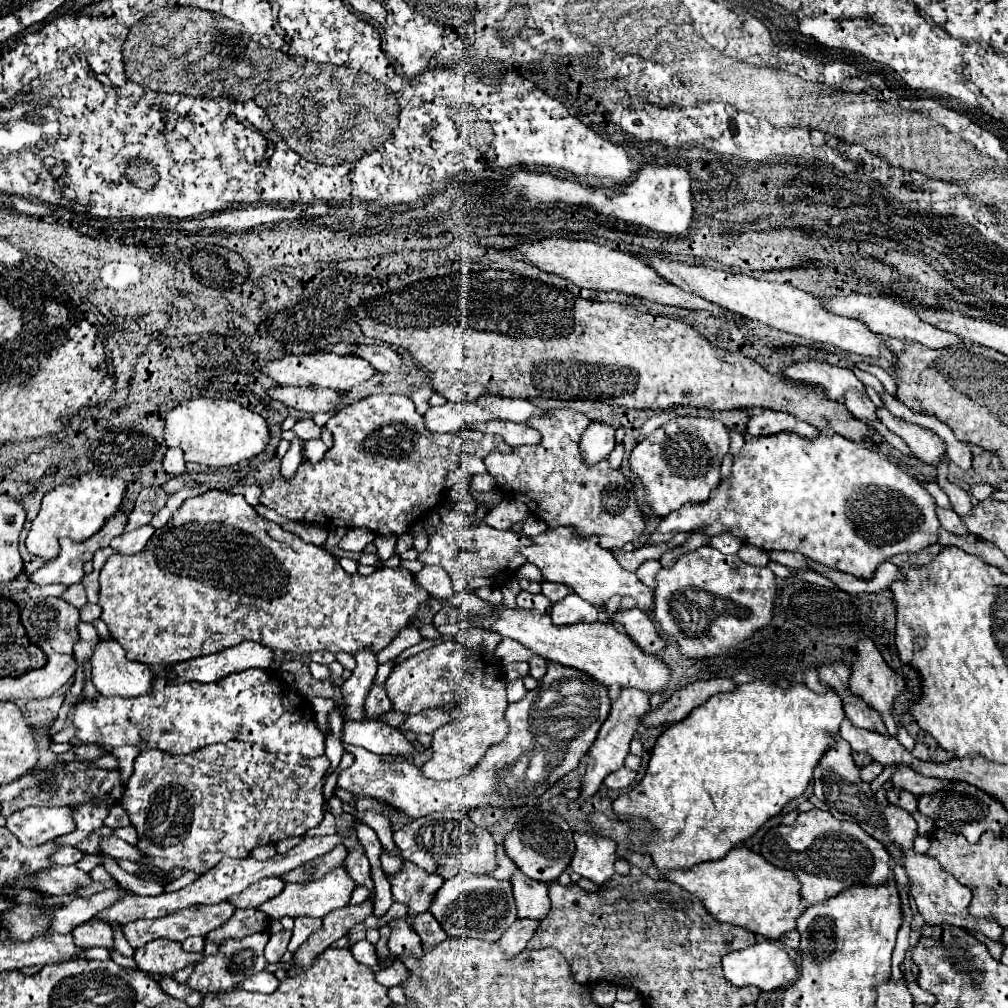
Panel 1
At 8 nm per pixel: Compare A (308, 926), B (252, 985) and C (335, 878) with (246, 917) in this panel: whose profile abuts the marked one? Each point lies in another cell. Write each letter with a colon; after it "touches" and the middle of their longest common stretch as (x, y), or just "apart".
A: apart
B: apart
C: touches (264, 913)

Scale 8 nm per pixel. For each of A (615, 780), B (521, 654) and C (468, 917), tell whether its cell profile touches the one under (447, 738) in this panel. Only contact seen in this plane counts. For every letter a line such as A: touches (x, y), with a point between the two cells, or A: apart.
A: apart
B: touches (494, 654)
C: apart

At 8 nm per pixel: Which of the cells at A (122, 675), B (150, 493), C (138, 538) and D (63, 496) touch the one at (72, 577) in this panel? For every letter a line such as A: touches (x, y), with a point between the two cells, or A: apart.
A: apart
B: touches (125, 522)
C: touches (114, 537)
D: touches (79, 540)

